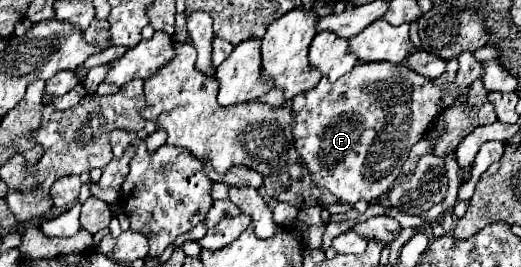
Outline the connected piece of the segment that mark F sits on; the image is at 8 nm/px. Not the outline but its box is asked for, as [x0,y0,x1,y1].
[292,51,484,205]

